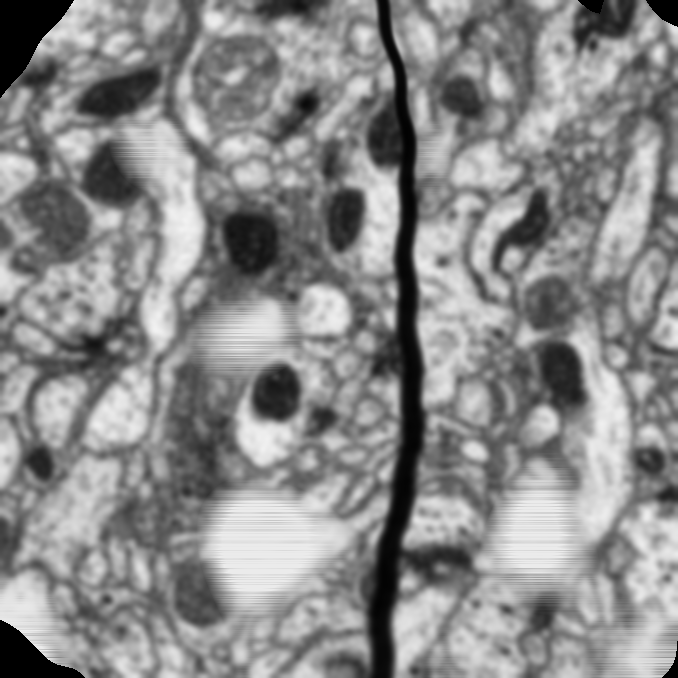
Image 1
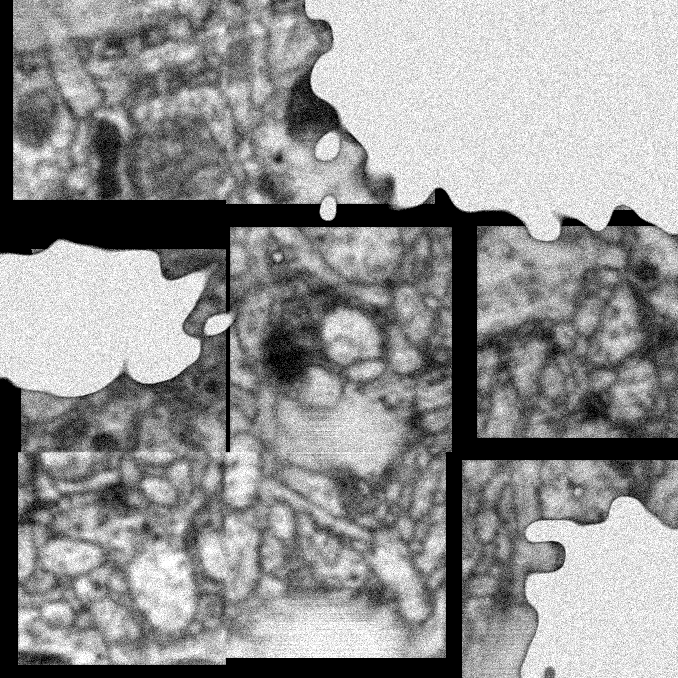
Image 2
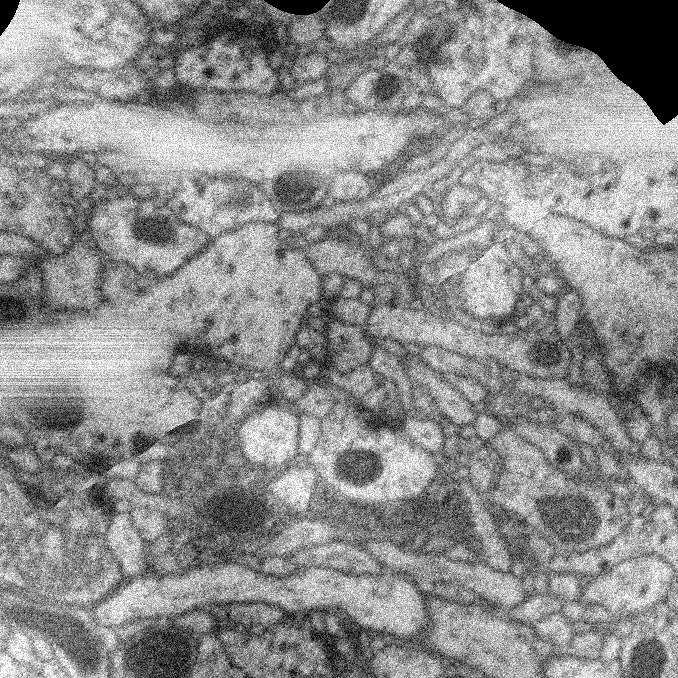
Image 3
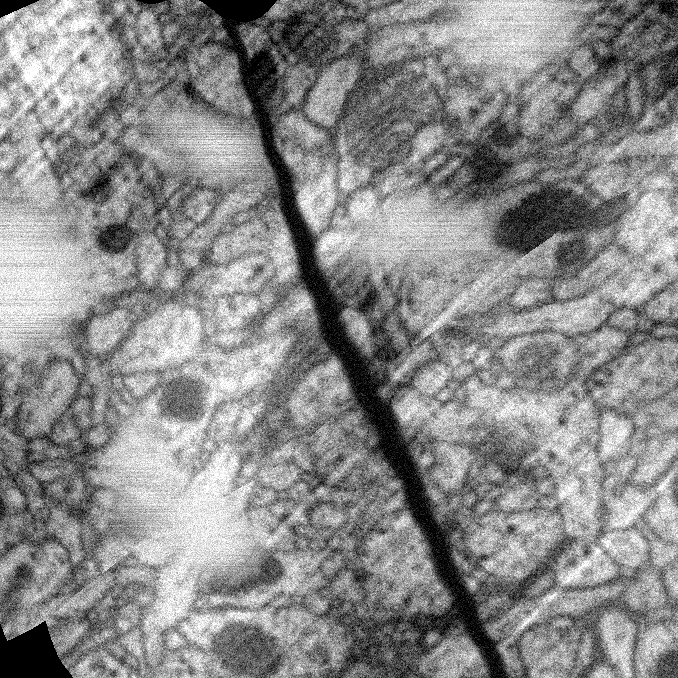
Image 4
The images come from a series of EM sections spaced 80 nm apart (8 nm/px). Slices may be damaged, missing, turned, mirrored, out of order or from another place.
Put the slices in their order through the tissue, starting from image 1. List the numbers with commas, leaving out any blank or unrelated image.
1, 3, 2, 4

